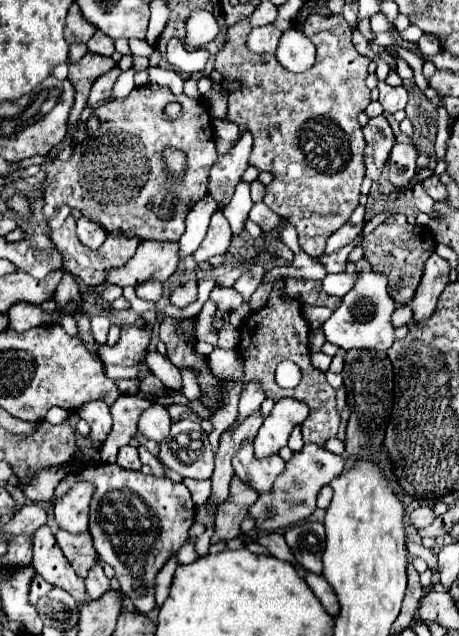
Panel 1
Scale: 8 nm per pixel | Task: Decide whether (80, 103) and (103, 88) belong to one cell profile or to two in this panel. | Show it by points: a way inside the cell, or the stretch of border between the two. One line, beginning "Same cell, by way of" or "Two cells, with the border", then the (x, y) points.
Two cells, with the border (88, 104), (88, 98), (93, 83), (101, 75), (103, 75), (103, 73), (108, 73), (117, 64)

